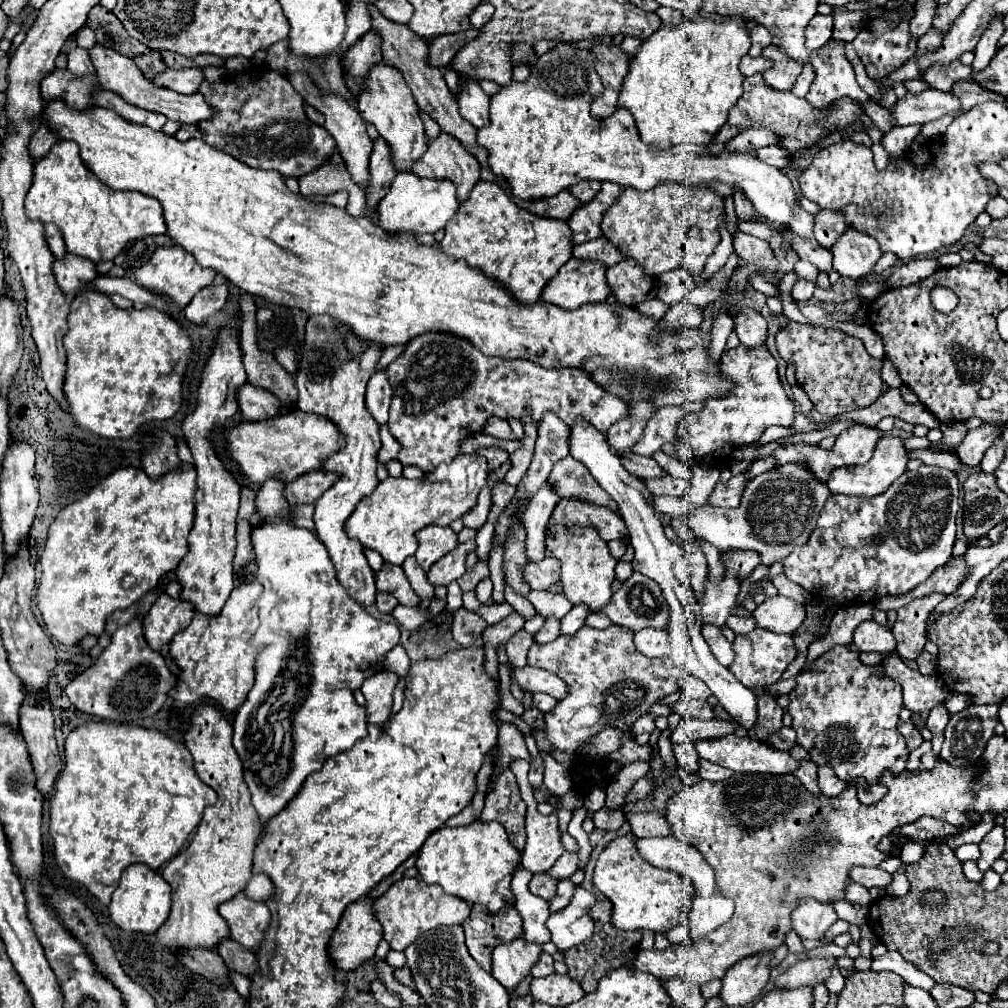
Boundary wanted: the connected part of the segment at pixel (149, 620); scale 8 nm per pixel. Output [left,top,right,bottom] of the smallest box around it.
[142,594,192,652]

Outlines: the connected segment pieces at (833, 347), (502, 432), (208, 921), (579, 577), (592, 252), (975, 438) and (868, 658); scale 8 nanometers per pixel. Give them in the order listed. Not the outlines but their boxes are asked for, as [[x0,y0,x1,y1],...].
[[776,321,884,416],[486,418,516,440],[156,704,260,954],[544,524,616,612],[572,238,626,266],[956,424,1002,468],[859,652,894,665]]

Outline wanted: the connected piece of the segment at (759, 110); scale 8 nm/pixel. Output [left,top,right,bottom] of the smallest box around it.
[728,74,862,164]

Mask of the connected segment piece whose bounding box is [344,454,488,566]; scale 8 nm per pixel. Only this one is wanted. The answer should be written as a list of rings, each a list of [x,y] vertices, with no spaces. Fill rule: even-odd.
[[[462,454],[452,464],[440,464],[432,474],[424,474],[420,480],[386,478],[376,490],[366,496],[346,520],[346,534],[358,538],[364,548],[378,552],[384,562],[400,566],[408,556],[416,552],[414,532],[428,526],[450,526],[477,502],[478,492],[488,478],[488,464],[482,456]]]

